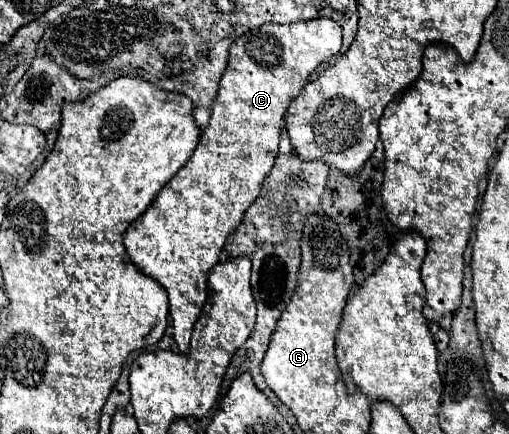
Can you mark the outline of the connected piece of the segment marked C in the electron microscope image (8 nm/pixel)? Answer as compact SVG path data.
M325 17L313 21L299 21L293 25L269 23L239 37L231 47L231 57L225 73L221 75L217 99L213 103L211 121L209 127L201 133L197 149L193 151L185 167L181 167L179 173L161 189L153 205L123 233L123 243L133 265L141 269L141 273L161 283L169 295L169 315L173 321L173 337L177 341L179 353L189 353L191 333L199 315L203 313L203 305L207 299L209 271L219 263L219 255L227 237L241 225L245 211L261 193L263 179L275 163L283 117L289 103L307 85L309 75L321 63L327 63L331 57L339 55L339 51L341 27Z

